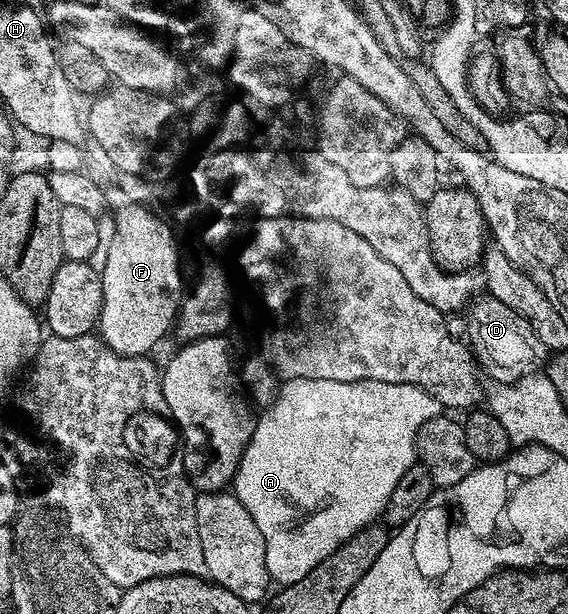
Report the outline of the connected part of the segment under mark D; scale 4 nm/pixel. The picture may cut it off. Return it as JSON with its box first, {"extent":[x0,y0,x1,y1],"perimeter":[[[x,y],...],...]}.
{"extent":[467,297,546,383],"perimeter":[[[480,297],[471,304],[468,315],[467,342],[479,370],[495,383],[516,383],[520,378],[533,374],[546,363],[546,349],[530,329],[526,317],[514,313],[510,305],[491,297]]]}

